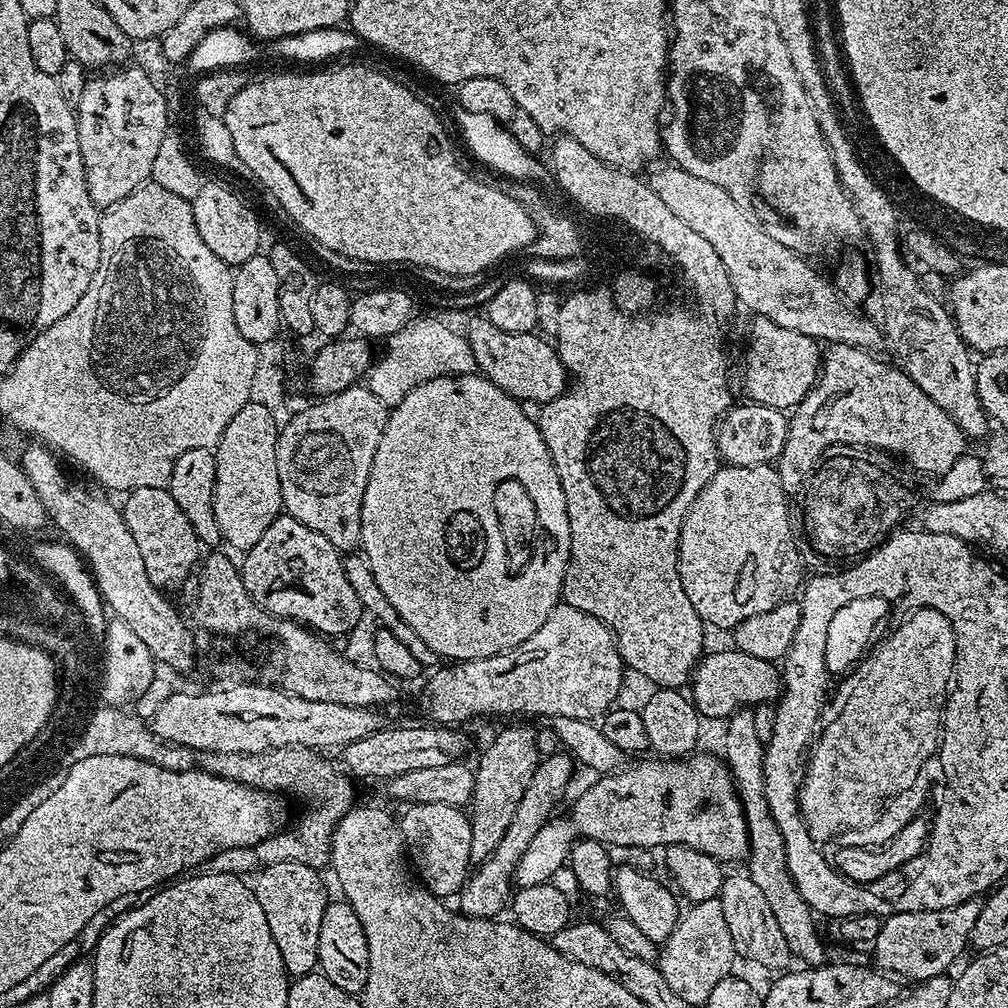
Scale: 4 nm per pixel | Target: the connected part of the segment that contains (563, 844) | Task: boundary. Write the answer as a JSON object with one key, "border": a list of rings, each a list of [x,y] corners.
{"border":[[[700,750],[687,758],[640,758],[617,768],[615,772],[593,779],[596,781],[573,802],[565,820],[549,819],[542,830],[534,834],[534,842],[526,846],[526,854],[522,854],[522,862],[518,862],[516,867],[515,887],[549,883],[554,870],[565,867],[572,845],[579,839],[596,840],[613,849],[636,847],[660,850],[669,844],[681,844],[694,850],[702,850],[702,854],[708,854],[710,858],[721,862],[743,861],[748,855],[746,818],[740,805],[740,797],[736,794],[732,773],[728,771],[727,763],[719,755],[716,756],[707,756]]]}

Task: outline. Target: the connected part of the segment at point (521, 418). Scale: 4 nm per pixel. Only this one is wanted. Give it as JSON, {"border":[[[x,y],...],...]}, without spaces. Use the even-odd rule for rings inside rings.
{"border":[[[449,374],[414,386],[414,390],[410,390],[410,394],[406,394],[406,398],[402,398],[402,402],[398,402],[389,411],[382,442],[378,442],[378,450],[374,450],[370,482],[366,482],[366,494],[362,494],[362,534],[359,547],[382,594],[390,598],[394,610],[398,610],[398,614],[406,618],[406,623],[414,629],[414,634],[418,634],[418,638],[422,638],[422,642],[426,642],[426,646],[430,646],[437,657],[448,662],[490,658],[526,642],[526,638],[530,638],[530,634],[534,634],[534,630],[538,630],[538,626],[542,626],[542,622],[546,622],[548,615],[561,603],[564,575],[570,558],[570,514],[566,514],[566,494],[562,494],[562,482],[558,478],[558,470],[554,466],[550,450],[546,450],[539,423],[526,418],[520,401],[506,394],[506,390],[494,386],[494,382],[490,382],[482,374]],[[508,479],[516,479],[529,491],[537,511],[539,531],[548,535],[544,544],[535,545],[528,564],[515,574],[505,565],[503,538],[500,537],[498,517],[494,512],[494,490],[500,482]]]}

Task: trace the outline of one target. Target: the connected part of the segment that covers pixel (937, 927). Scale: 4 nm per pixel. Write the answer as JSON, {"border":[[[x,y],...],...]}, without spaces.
{"border":[[[975,896],[946,910],[922,910],[883,917],[874,945],[875,967],[901,981],[923,982],[945,975],[949,971],[948,967],[963,954],[964,947],[969,947],[974,922],[978,922],[983,905],[984,900]]]}

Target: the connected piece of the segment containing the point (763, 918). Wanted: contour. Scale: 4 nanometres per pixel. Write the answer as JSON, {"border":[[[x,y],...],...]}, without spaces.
{"border":[[[747,874],[725,875],[718,899],[722,906],[722,915],[726,918],[726,930],[730,930],[730,942],[734,942],[734,950],[741,961],[749,960],[750,963],[761,964],[764,968],[780,968],[776,970],[787,969],[791,965],[788,963],[793,963],[792,951],[786,938],[782,938],[782,930],[774,919],[774,913],[770,911],[770,905],[762,890],[754,886]]]}

